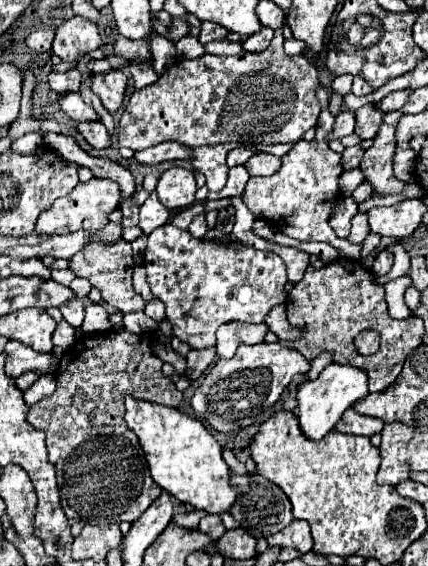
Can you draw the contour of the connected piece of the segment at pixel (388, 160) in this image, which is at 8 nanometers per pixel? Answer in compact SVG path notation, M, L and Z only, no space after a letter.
M401 111L387 113L383 117L383 123L379 127L379 133L375 137L373 147L365 151L365 157L361 161L361 171L365 175L365 181L371 183L373 195L385 197L385 195L399 195L405 191L407 181L399 181L393 175L393 153L395 153L395 127L399 123Z

